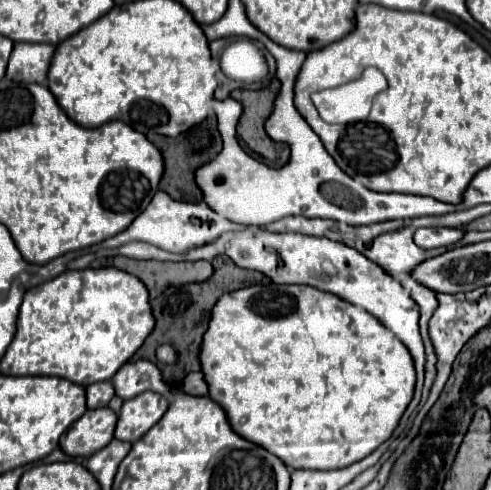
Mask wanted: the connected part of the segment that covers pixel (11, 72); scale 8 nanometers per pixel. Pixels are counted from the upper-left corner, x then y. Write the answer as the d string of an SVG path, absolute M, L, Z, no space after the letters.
M15 43L9 59L7 79L11 81L31 81L47 87L47 71L55 55L55 45L47 43Z

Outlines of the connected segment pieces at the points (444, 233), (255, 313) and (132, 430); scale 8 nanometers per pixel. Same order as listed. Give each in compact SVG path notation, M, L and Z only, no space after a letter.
M429 227L429 229L417 229L415 233L415 243L423 249L437 249L437 247L449 247L461 241L465 235L463 229L455 227Z
M275 283L251 285L251 287L237 289L223 295L211 311L209 329L203 335L203 347L199 357L201 357L201 369L207 377L207 385L211 385L209 397L223 405L231 421L231 427L241 437L247 437L247 441L253 441L257 445L271 449L291 469L337 469L337 467L347 467L355 461L361 461L363 457L373 453L397 429L407 405L413 399L415 379L417 379L409 349L379 319L375 319L365 309L343 301L341 297L327 291L319 291L311 285L275 285Z
M151 391L127 399L119 411L115 439L135 443L163 417L167 407L169 401L163 395Z

